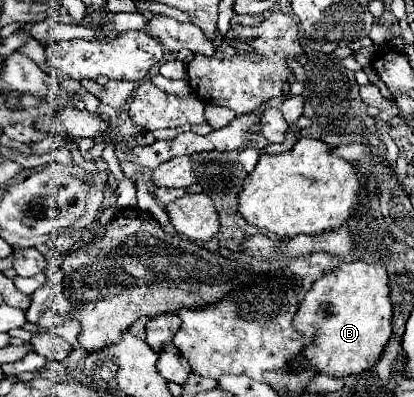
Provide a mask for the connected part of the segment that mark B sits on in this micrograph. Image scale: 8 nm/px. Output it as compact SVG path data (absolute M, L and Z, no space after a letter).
M354 261L324 273L306 293L294 317L294 327L312 339L304 355L320 373L342 377L370 369L392 337L392 301L386 267L382 263Z

